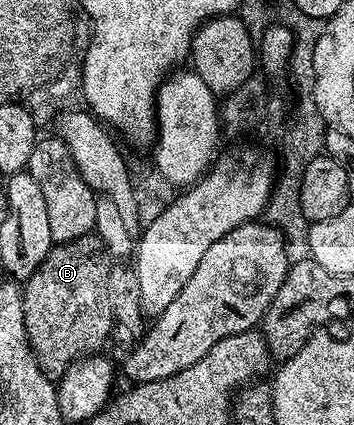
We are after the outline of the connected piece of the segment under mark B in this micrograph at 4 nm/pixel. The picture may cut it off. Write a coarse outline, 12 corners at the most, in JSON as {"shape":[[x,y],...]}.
{"shape":[[94,233],[23,280],[22,317],[53,381],[114,328]]}

